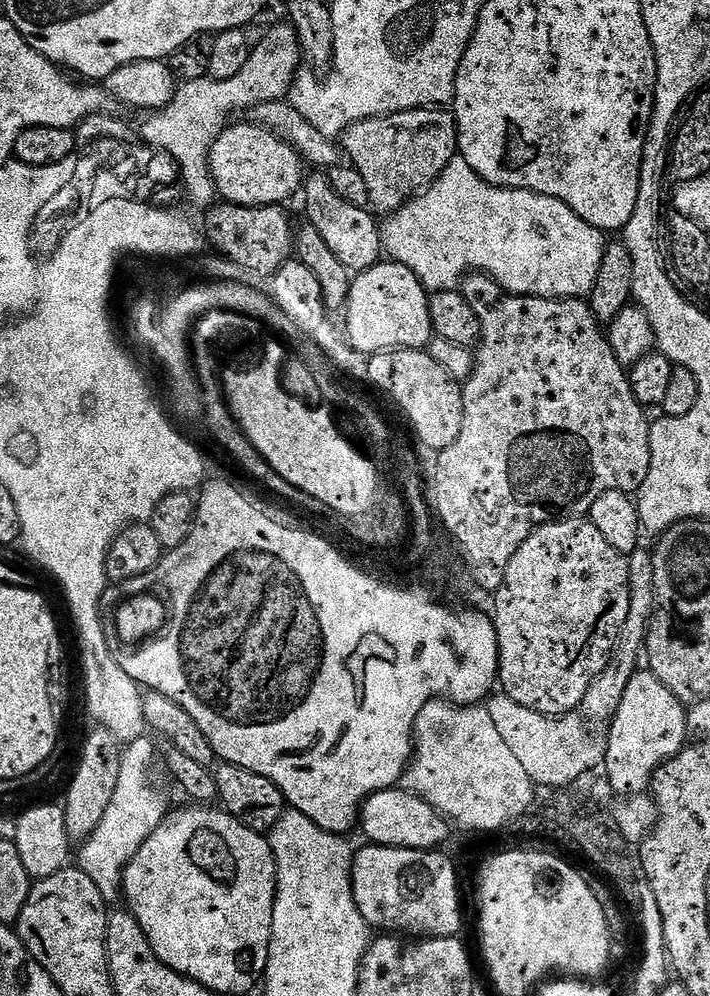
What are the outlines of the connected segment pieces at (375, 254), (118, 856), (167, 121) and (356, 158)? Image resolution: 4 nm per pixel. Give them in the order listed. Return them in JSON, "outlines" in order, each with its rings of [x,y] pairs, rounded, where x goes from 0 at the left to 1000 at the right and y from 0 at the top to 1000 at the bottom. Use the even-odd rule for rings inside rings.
{"outlines":[[[[439,175],[425,187],[428,197],[430,220],[448,231],[465,251],[470,252],[476,261],[499,275],[513,273],[525,266],[534,264],[538,257],[539,245],[535,241],[535,227],[517,210],[493,207],[482,202],[469,193],[461,178],[454,175]]],[[[204,737],[173,748],[161,801],[155,801],[155,810],[149,812],[144,825],[138,825],[138,833],[132,833],[132,837],[111,848],[110,870],[118,874],[121,882],[127,882],[127,886],[132,886],[132,890],[138,890],[138,898],[144,898],[154,910],[170,907],[177,869],[189,857],[200,853],[200,845],[206,845],[206,841],[223,833],[234,818],[231,807],[214,788],[214,770],[223,767],[223,747],[220,751],[213,742],[220,744],[213,738]]],[[[410,23],[389,24],[383,32],[365,37],[358,54],[352,54],[352,62],[341,66],[339,72],[330,78],[301,80],[289,78],[266,84],[254,84],[248,89],[248,97],[232,108],[218,113],[220,133],[225,137],[242,137],[239,154],[261,169],[265,186],[263,196],[276,201],[293,201],[304,193],[304,185],[299,181],[293,167],[293,156],[301,143],[323,128],[324,119],[331,112],[354,110],[365,104],[401,99],[407,95],[417,73],[425,68],[423,43]]],[[[593,106],[576,108],[573,112],[558,112],[554,116],[528,116],[524,120],[506,120],[490,128],[476,139],[477,148],[489,164],[510,175],[515,182],[515,191],[521,191],[518,200],[523,212],[534,215],[559,213],[582,197],[610,185],[628,171],[638,157],[644,156],[642,118],[635,111],[624,112],[620,106]]]]}

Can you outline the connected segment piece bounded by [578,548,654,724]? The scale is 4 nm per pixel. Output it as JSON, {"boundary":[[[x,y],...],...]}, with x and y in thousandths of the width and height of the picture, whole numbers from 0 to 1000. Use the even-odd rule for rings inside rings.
{"boundary":[[[907,550],[896,551],[886,557],[885,571],[887,572],[887,613],[883,616],[882,624],[868,643],[866,653],[852,673],[832,686],[825,695],[824,701],[817,706],[815,716],[834,725],[861,724],[870,709],[875,708],[876,698],[880,697],[882,689],[886,688],[887,681],[899,673],[899,659],[906,656],[908,641],[914,636],[913,624],[915,616],[920,614],[920,562],[917,555]]]}

